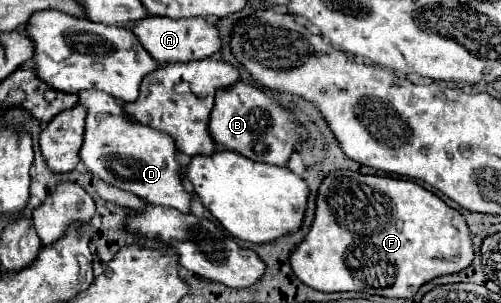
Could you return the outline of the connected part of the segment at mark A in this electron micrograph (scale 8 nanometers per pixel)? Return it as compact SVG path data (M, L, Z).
M146 16L134 24L130 30L138 38L138 42L146 48L146 52L156 62L188 62L188 60L202 60L210 54L220 50L220 38L214 24L208 24L204 18L162 18L162 16Z

